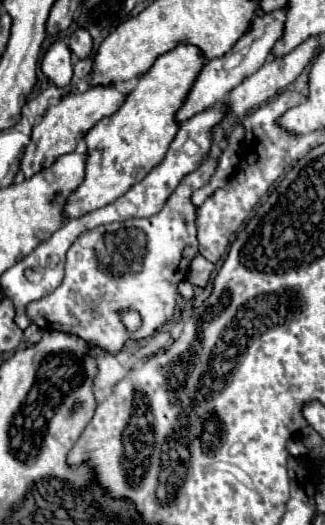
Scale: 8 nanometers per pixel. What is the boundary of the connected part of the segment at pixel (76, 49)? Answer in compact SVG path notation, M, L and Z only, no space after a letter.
M77 29L69 41L67 41L71 53L75 53L79 59L87 59L91 55L91 49L93 49L93 41L91 41L91 35L89 31L85 29Z

